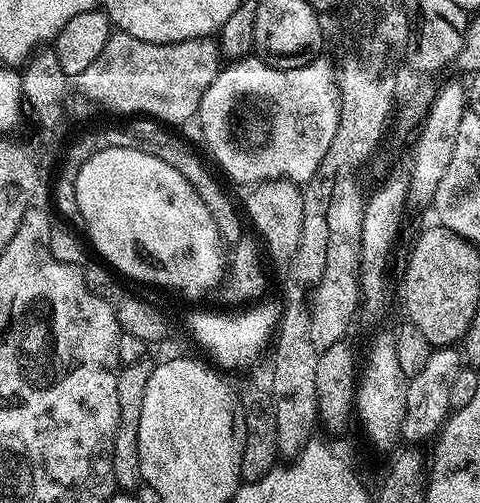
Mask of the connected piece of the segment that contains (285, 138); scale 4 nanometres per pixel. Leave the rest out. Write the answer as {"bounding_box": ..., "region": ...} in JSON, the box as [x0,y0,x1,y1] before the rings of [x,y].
{"bounding_box":[196,56,342,184],"region":[[[247,56],[241,60],[234,60],[225,68],[219,70],[216,80],[204,92],[202,103],[196,115],[196,122],[202,125],[202,138],[206,141],[206,146],[210,149],[212,157],[218,161],[218,166],[234,182],[250,182],[249,184],[259,184],[273,182],[275,180],[285,180],[295,184],[306,184],[319,177],[323,162],[328,156],[328,150],[332,148],[332,142],[336,140],[338,125],[342,116],[341,88],[339,86],[339,71],[336,66],[326,59],[326,56],[319,56],[304,64],[300,68],[272,68],[267,62],[263,62],[257,56]]]}

